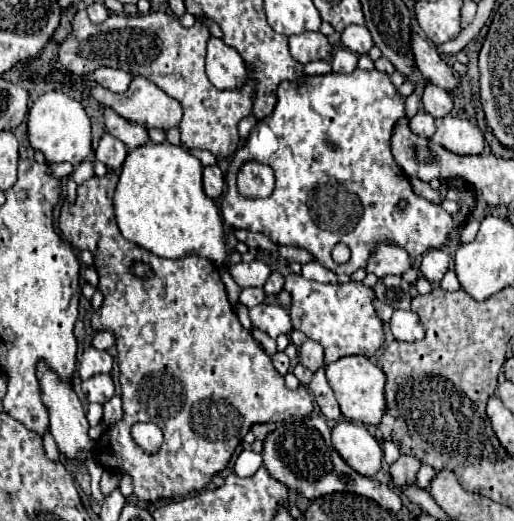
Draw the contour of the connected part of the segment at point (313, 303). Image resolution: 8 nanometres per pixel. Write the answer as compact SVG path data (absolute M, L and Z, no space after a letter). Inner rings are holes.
M291 273L287 275L285 291L293 299L289 307L293 329L303 331L309 339L321 343L321 347L325 349L327 363L337 361L345 355L373 357L377 349L383 345L385 331L381 319L373 309L375 293L371 287L365 287L363 283L355 281L343 285L319 283L319 281L309 281L303 275Z

